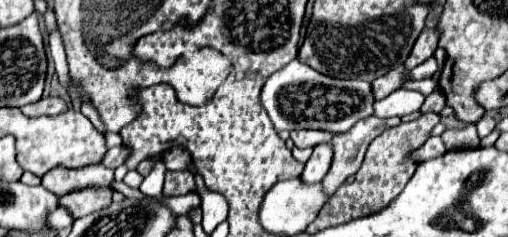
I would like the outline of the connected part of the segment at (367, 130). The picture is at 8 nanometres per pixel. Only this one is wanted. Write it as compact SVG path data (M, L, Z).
M368 116L366 120L360 120L358 124L354 124L354 128L350 132L336 134L332 138L332 146L336 148L334 162L322 180L322 188L326 188L326 196L332 196L340 184L344 184L350 176L354 176L358 172L370 142L376 136L380 136L386 128L396 126L398 122L400 122L398 116L394 116L394 118Z

